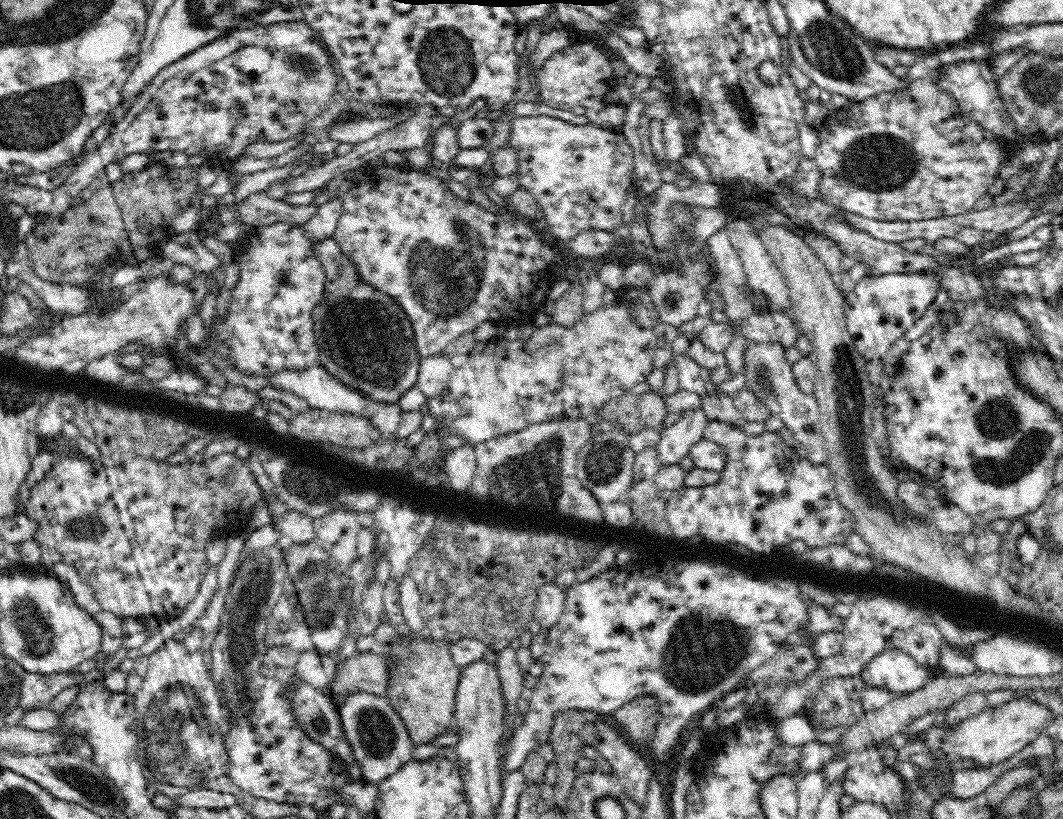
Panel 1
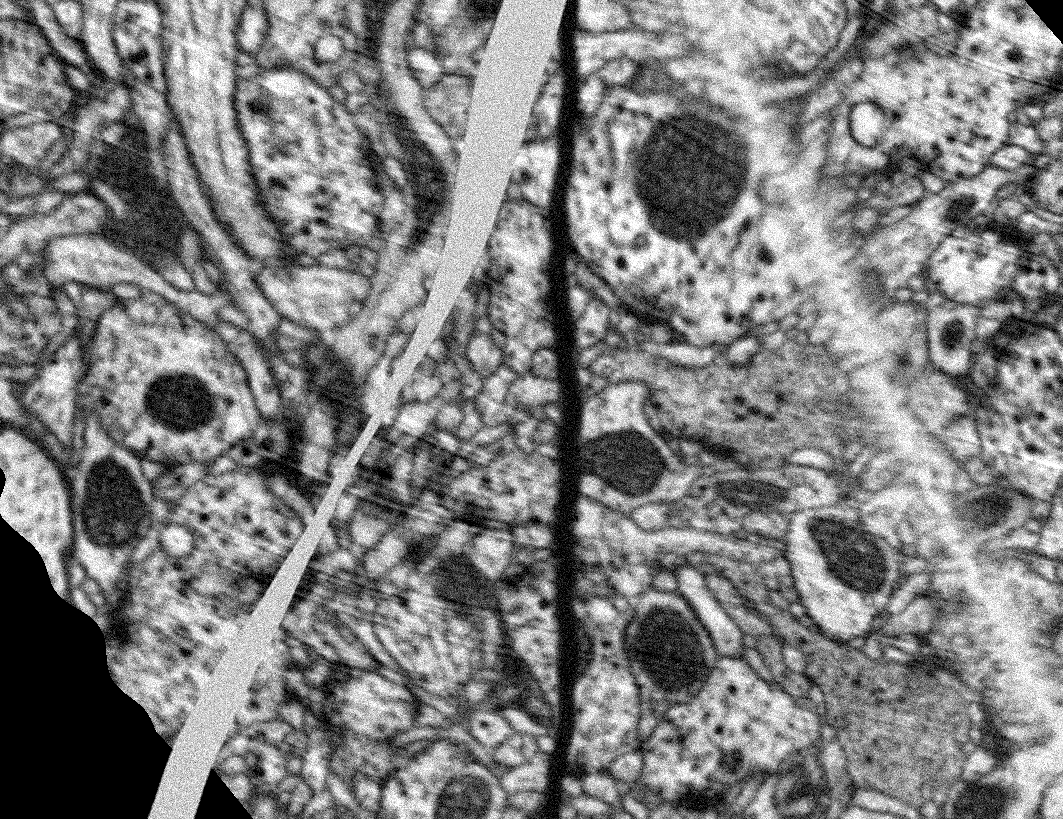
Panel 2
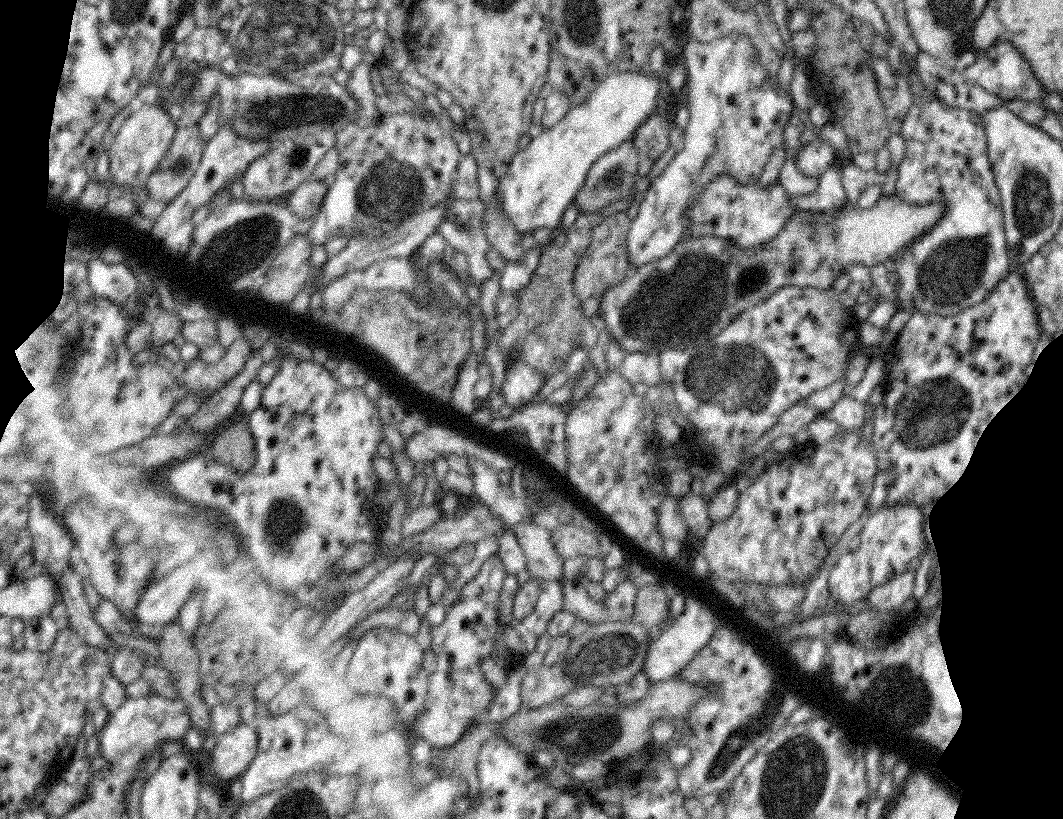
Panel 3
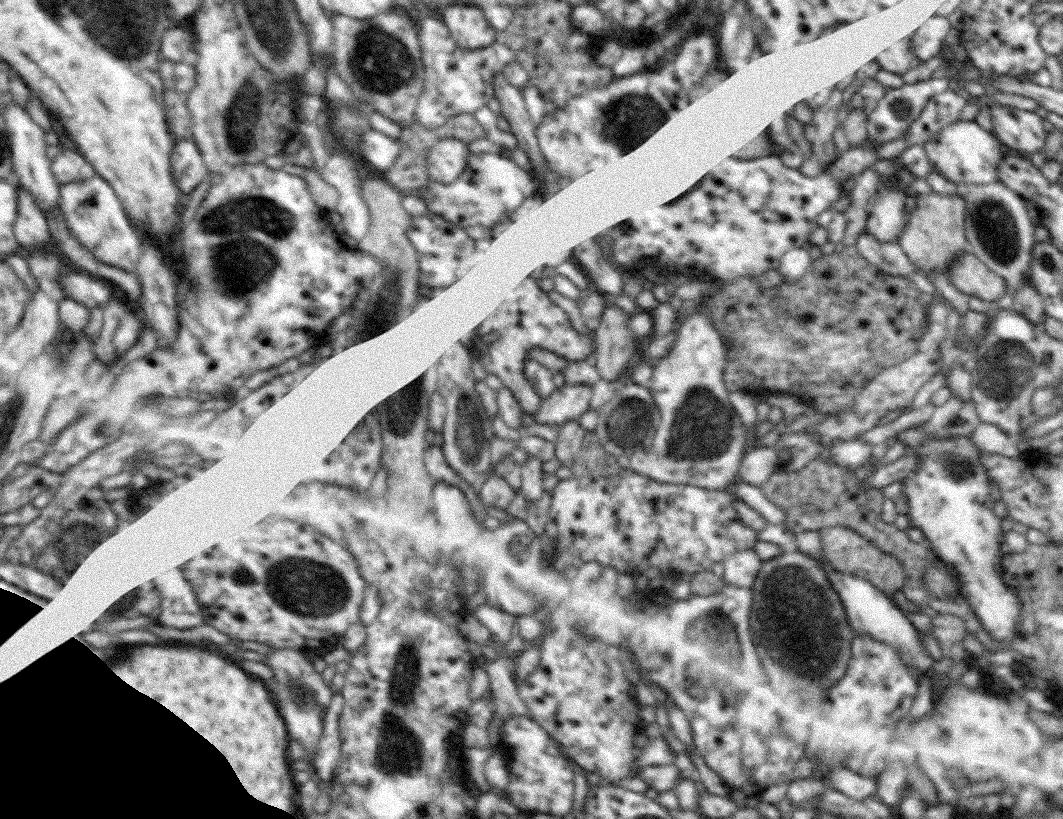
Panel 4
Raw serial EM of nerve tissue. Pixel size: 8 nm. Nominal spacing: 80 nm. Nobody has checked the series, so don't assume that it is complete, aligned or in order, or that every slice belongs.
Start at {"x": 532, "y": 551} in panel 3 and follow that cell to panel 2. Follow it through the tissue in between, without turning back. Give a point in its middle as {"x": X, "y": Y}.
{"x": 529, "y": 388}

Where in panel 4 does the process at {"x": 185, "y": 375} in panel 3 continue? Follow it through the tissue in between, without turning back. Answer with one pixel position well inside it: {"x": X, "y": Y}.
{"x": 819, "y": 132}

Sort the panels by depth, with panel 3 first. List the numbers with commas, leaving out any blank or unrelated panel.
3, 4, 1, 2

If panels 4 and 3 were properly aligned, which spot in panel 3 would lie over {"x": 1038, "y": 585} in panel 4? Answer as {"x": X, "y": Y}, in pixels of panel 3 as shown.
{"x": 592, "y": 75}

